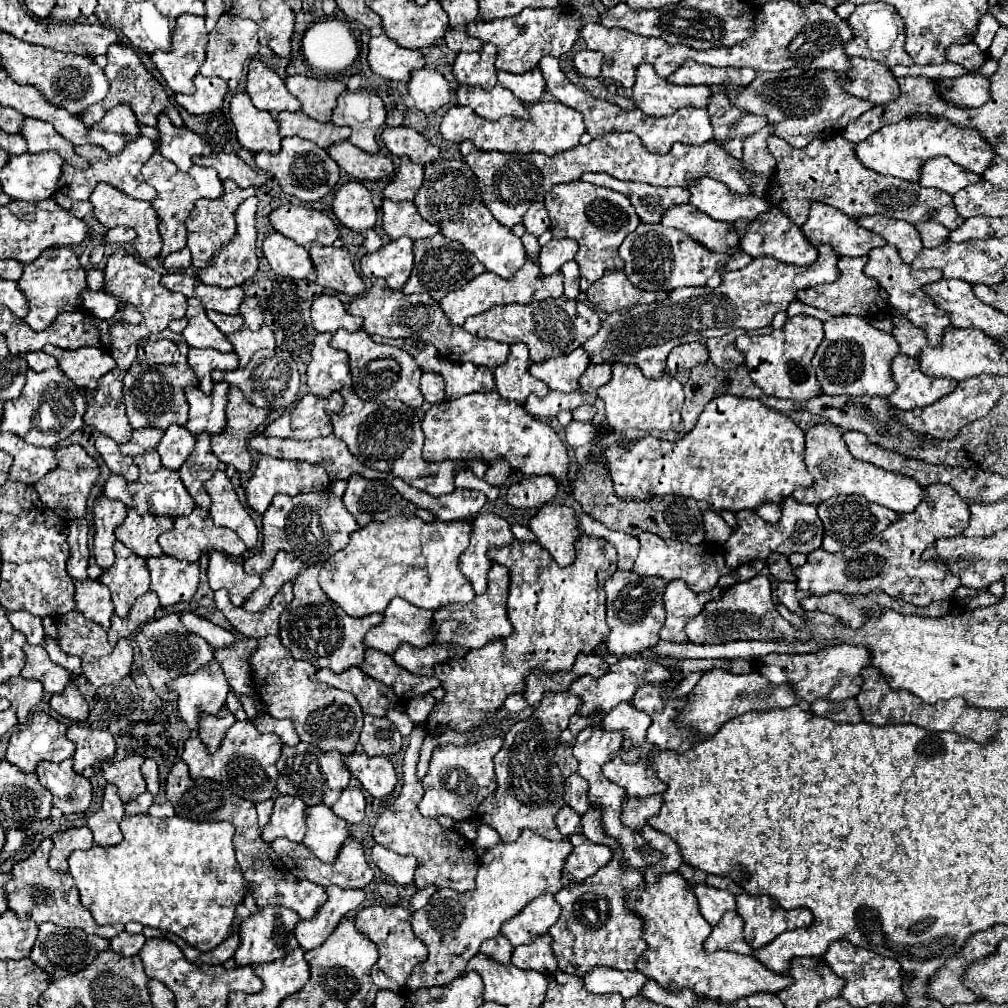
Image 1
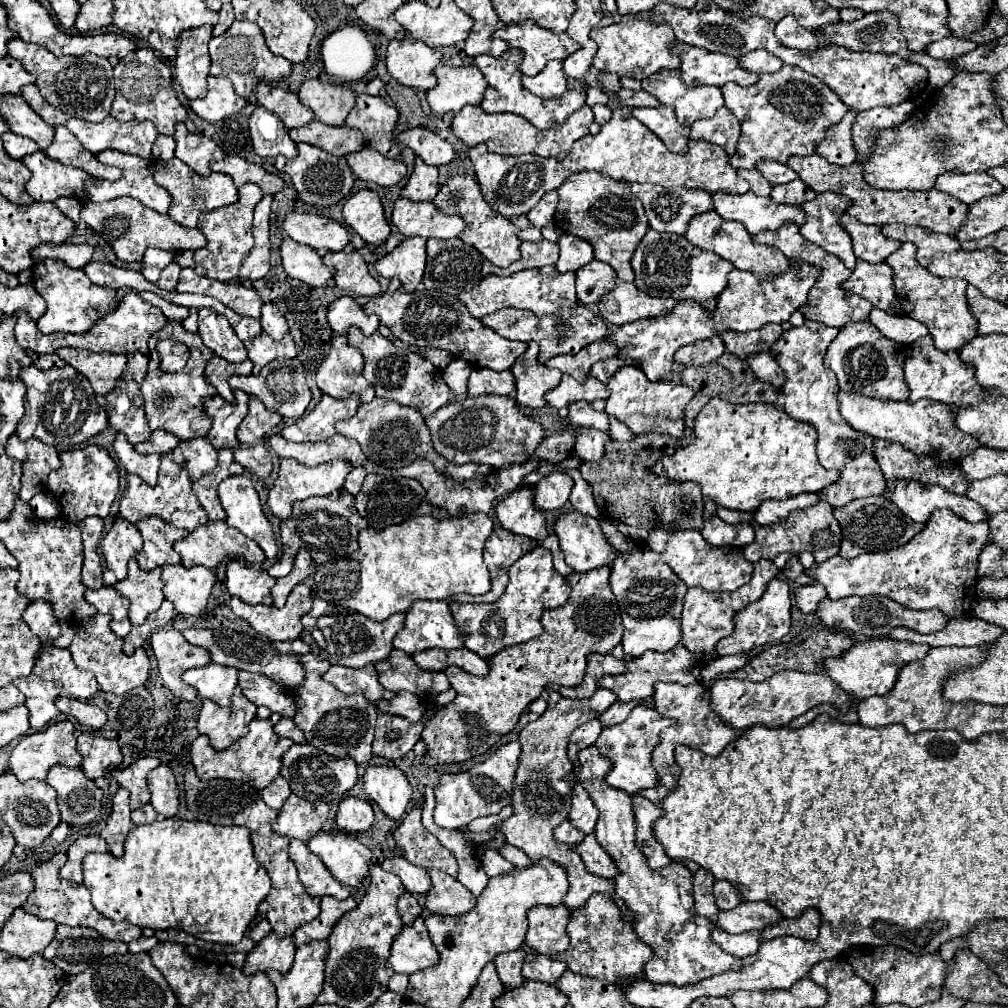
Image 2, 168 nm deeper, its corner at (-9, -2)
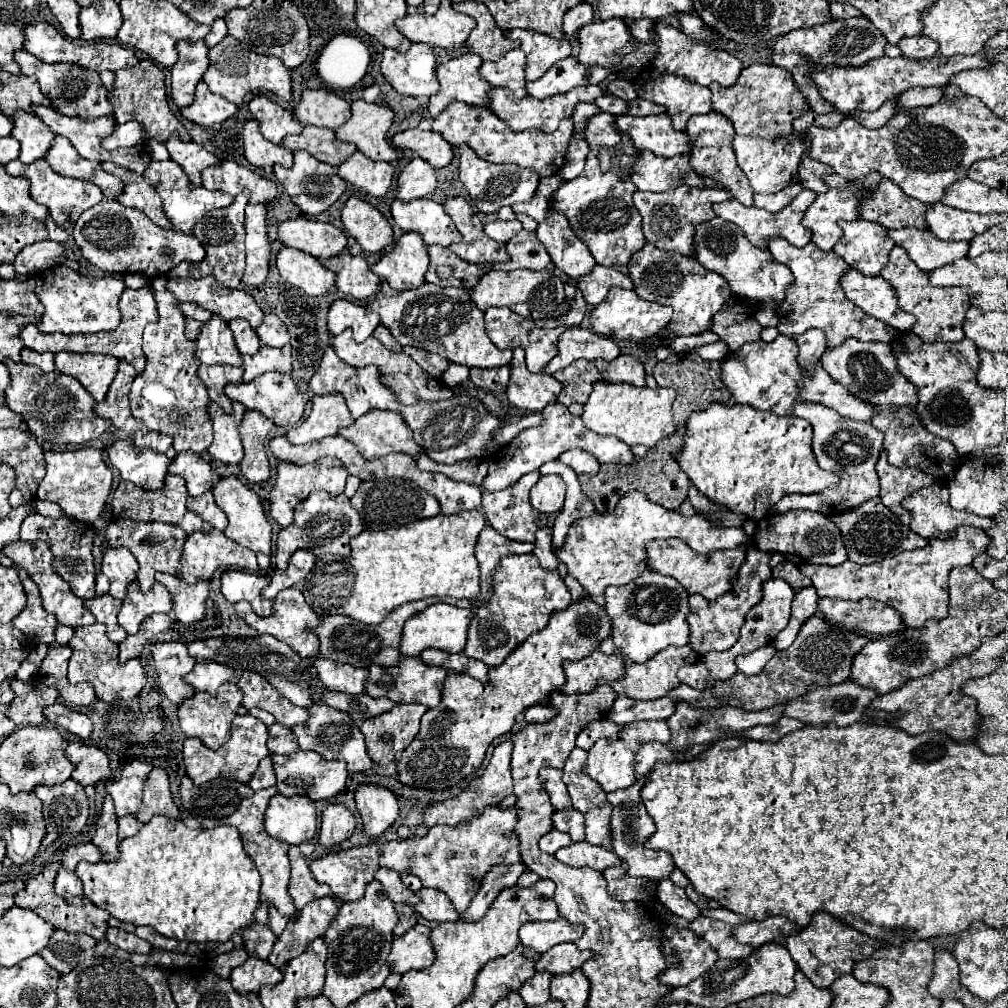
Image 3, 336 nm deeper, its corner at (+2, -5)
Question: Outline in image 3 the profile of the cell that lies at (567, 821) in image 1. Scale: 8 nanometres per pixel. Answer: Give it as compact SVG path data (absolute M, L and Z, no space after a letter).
M551 830L551 832L547 832L541 840L539 840L539 848L543 850L543 852L547 852L547 854L555 854L559 848L563 848L563 846L569 846L573 840L569 838L569 834L565 834L565 832L559 832L559 830Z

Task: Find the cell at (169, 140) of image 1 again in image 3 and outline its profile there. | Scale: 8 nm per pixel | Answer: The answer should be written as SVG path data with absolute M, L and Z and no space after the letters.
M171 136L165 146L171 160L175 160L185 170L193 186L201 186L201 170L219 164L219 160L197 142L181 142L177 136Z

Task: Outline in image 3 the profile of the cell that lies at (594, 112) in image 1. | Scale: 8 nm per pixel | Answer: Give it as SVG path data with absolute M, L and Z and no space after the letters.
M653 114L653 116L617 116L617 126L631 134L633 142L641 150L651 150L657 156L673 158L677 154L689 154L691 142L685 132L673 130L669 122L669 114Z

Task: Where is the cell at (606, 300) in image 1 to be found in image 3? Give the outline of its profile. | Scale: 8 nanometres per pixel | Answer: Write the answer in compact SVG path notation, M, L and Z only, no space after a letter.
M611 288L607 298L597 304L591 310L591 326L597 334L615 338L615 340L629 340L629 342L641 342L645 338L655 336L663 326L669 324L671 320L671 308L669 306L661 306L655 302L647 302L641 300L633 290L625 290L625 288Z

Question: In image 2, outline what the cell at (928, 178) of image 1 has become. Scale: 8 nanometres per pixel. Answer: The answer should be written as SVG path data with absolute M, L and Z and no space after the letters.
M944 173L936 181L936 189L960 199L966 205L972 205L986 195L1000 195L1004 191L1004 187L988 173Z

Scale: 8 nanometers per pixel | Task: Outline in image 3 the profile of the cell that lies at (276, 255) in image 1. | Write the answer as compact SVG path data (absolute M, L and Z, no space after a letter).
M281 248L277 254L277 270L285 282L301 288L309 296L321 296L335 284L335 274L331 270L321 266L317 258L297 248Z

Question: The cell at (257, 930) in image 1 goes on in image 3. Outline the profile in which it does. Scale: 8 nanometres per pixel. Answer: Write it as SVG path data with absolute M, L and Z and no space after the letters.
M251 954L245 964L237 966L231 972L231 984L237 992L259 992L263 984L279 984L283 972L277 966L271 966L267 960L261 960L257 954Z

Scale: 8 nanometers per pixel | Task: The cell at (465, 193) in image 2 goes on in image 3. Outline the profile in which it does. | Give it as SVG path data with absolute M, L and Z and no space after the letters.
M461 196L447 198L443 202L443 208L451 216L459 234L463 236L461 242L449 246L459 258L473 262L473 264L505 262L509 258L505 244L493 242L491 238L487 238L487 234L483 232L481 220L473 214L473 208L469 206L469 202L465 198L461 198Z

